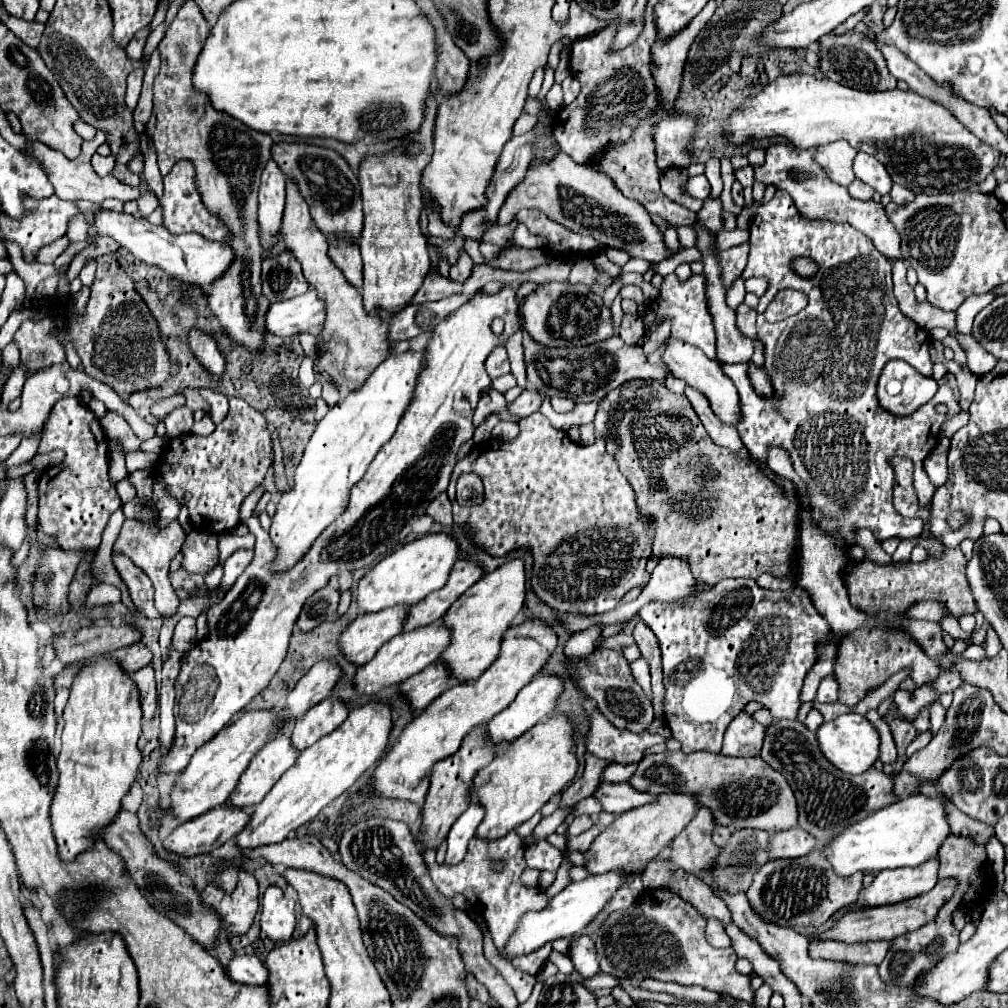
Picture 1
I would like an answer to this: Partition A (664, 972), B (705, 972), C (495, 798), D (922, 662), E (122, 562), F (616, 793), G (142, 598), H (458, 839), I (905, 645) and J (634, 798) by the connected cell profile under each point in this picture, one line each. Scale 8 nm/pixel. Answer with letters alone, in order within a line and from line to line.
A B
C
D I
E G
F J
H

